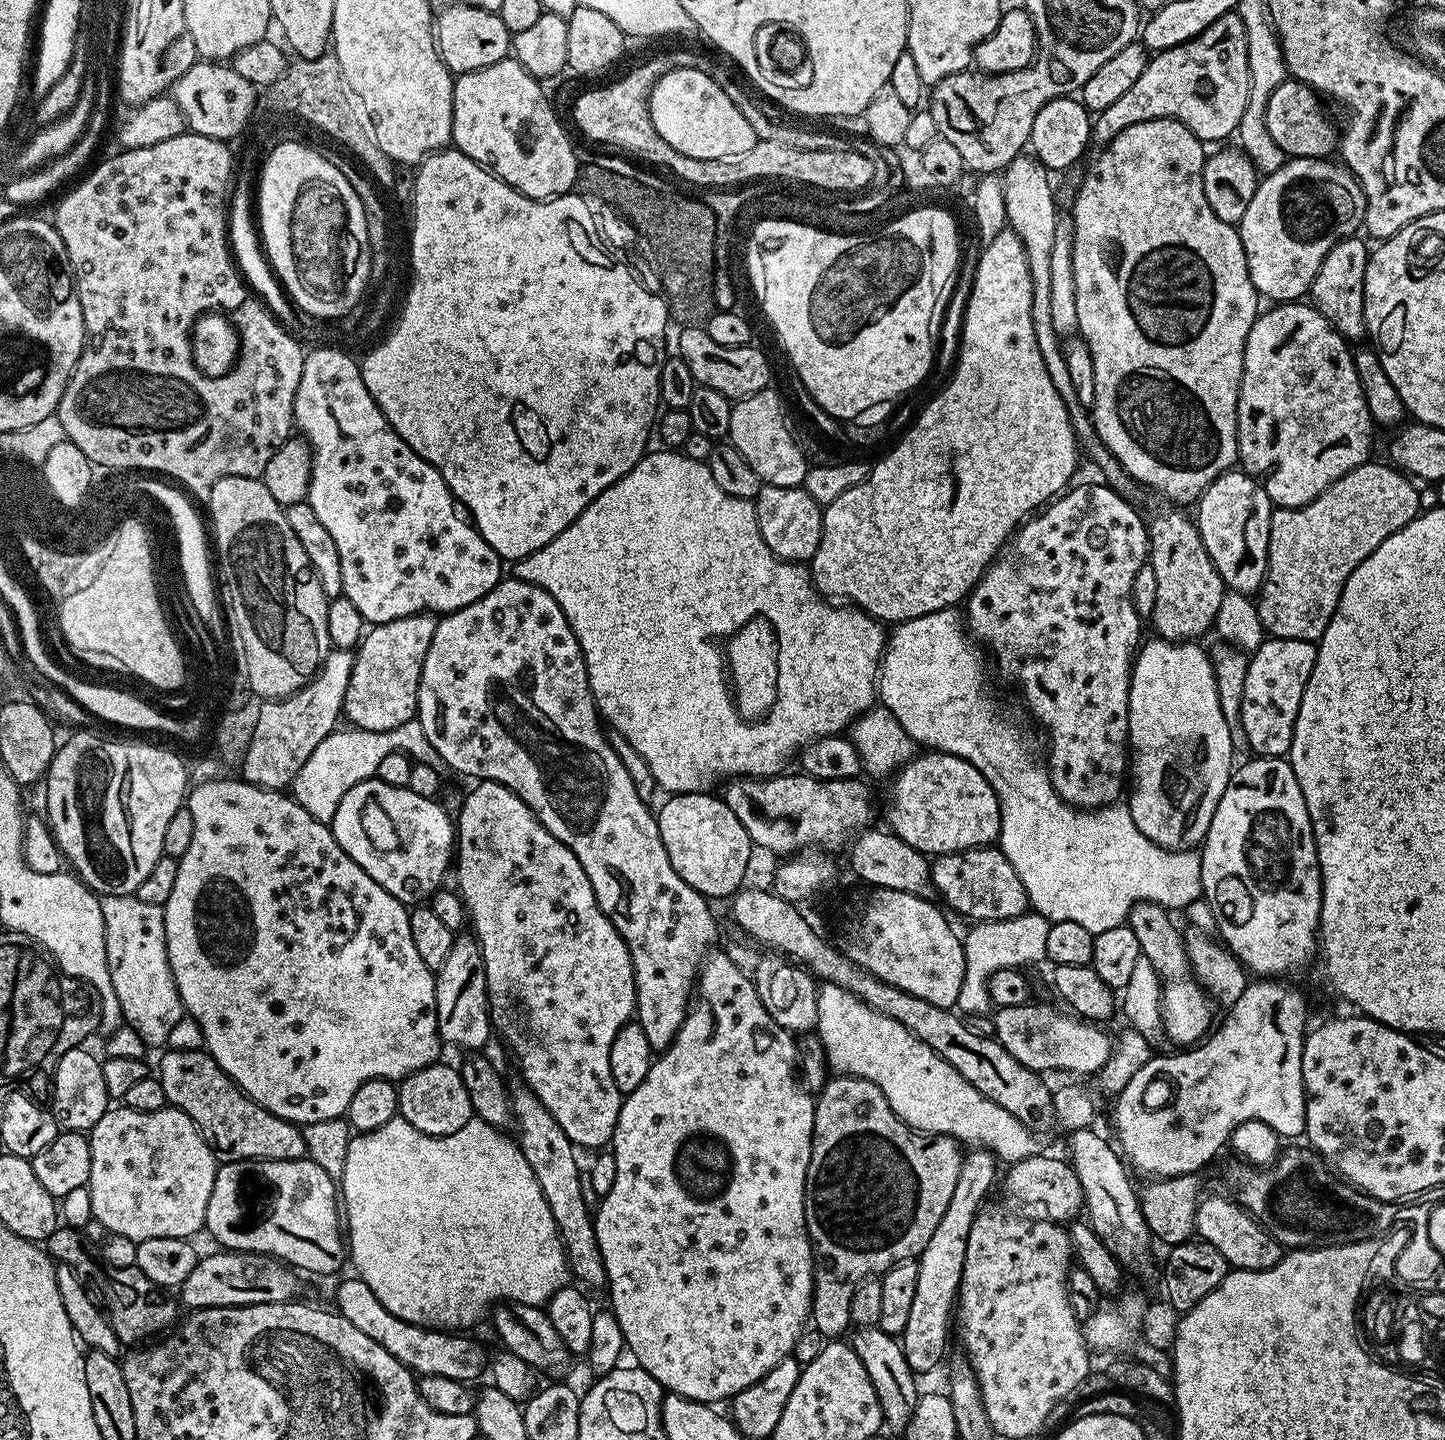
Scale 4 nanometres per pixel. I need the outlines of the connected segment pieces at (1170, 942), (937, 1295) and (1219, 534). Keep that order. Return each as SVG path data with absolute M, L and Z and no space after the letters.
M1136 903L1128 915L1127 925L1134 929L1141 955L1154 966L1156 973L1161 978L1163 992L1161 994L1160 1009L1163 1012L1164 1030L1167 1039L1173 1040L1176 1046L1195 1046L1209 1035L1212 1024L1212 1006L1214 1000L1206 991L1203 984L1192 975L1188 952L1185 949L1185 935L1180 932L1172 922L1169 911L1158 906L1156 903Z
M976 1148L961 1159L958 1183L951 1195L946 1213L938 1222L933 1237L926 1244L917 1259L918 1281L912 1301L908 1324L901 1335L901 1348L906 1354L907 1364L917 1374L930 1372L938 1367L948 1342L948 1322L954 1314L960 1291L961 1276L964 1273L966 1242L969 1241L973 1218L983 1205L982 1200L989 1192L995 1178L998 1161L988 1149Z
M1243 470L1223 472L1200 495L1194 511L1194 523L1206 546L1206 554L1210 554L1224 579L1225 589L1241 592L1243 596L1259 593L1268 569L1270 518L1274 511L1273 502L1260 481Z

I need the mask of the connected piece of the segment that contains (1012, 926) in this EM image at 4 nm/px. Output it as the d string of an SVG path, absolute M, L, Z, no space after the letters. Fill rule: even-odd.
M1029 910L1023 912L1018 918L1006 918L1005 920L985 920L971 925L968 937L963 937L965 952L965 978L962 982L962 994L960 995L959 1011L964 1012L984 1012L990 1008L988 999L988 979L998 970L1003 968L1023 969L1024 964L1036 964L1046 957L1046 941L1050 935L1052 921L1047 920L1041 912Z

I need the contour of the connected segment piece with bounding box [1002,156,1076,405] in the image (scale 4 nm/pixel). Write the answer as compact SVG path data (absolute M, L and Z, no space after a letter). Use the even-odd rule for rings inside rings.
M1034 156L1016 157L1007 165L1002 173L1003 192L1006 198L1007 225L1018 234L1026 250L1027 265L1031 276L1031 317L1033 319L1035 341L1038 342L1039 353L1046 364L1046 372L1054 385L1054 390L1062 398L1064 404L1073 403L1076 391L1074 382L1070 380L1070 370L1065 351L1060 344L1060 334L1054 330L1051 321L1051 285L1050 255L1054 248L1054 234L1057 233L1059 216L1054 200L1054 192L1050 184L1049 169L1044 167Z

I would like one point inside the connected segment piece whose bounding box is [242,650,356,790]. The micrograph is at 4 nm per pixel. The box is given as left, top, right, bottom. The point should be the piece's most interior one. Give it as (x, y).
(288, 731)

